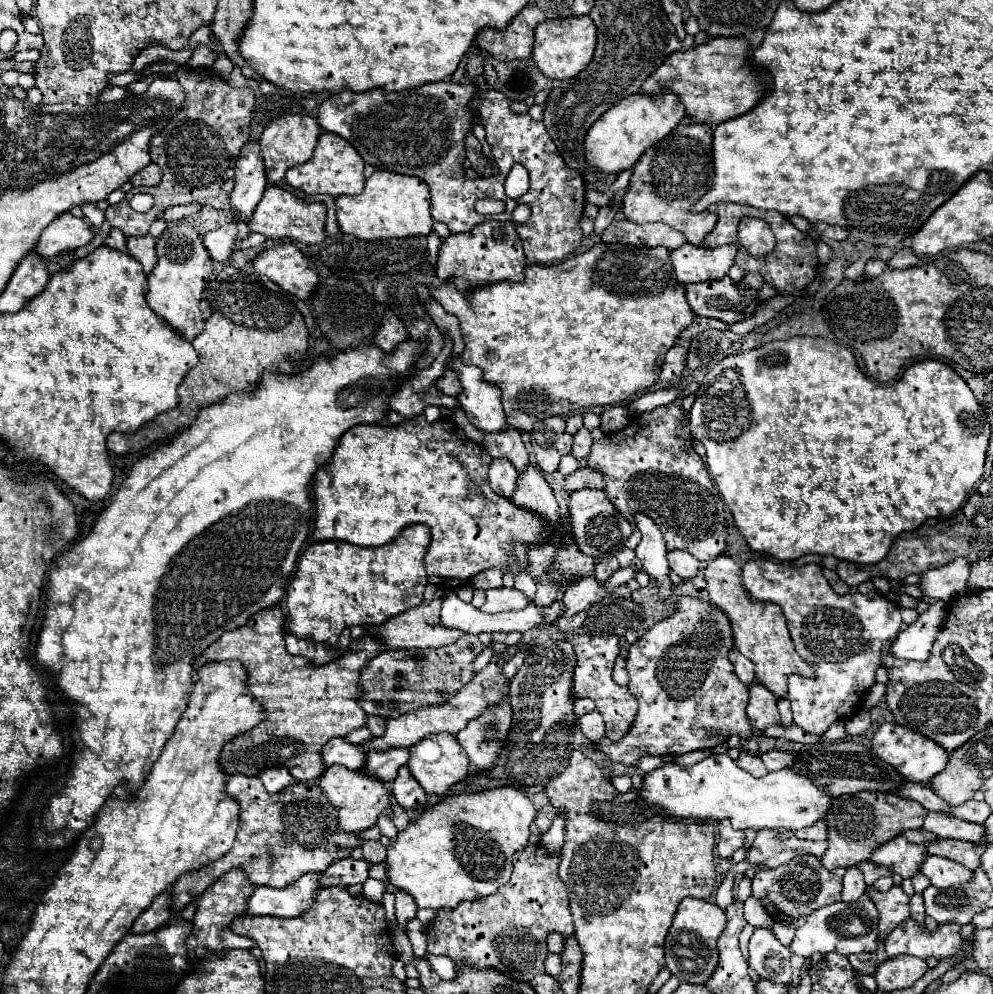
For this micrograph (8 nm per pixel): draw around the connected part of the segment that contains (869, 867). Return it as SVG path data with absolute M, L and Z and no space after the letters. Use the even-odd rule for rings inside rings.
M862 862L862 864L858 864L858 868L862 870L866 884L874 884L878 878L890 874L890 870L886 866L878 866L874 862Z

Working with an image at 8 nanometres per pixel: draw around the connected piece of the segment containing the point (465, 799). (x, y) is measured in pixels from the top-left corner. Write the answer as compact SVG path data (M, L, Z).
M512 786L484 790L478 794L464 792L458 796L450 796L440 804L428 806L420 814L420 818L408 824L408 828L400 832L398 838L392 840L388 846L388 856L384 864L390 884L412 894L420 908L434 910L456 908L464 900L490 896L510 880L512 856L526 848L530 838L530 826L536 820L536 814L538 810L530 802L530 798Z

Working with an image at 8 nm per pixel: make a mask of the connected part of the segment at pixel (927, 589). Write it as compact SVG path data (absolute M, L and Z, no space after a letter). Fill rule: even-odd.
M956 558L950 564L924 572L924 580L920 584L920 590L928 598L936 600L954 600L956 596L962 596L966 592L966 582L970 576L970 562L964 558Z

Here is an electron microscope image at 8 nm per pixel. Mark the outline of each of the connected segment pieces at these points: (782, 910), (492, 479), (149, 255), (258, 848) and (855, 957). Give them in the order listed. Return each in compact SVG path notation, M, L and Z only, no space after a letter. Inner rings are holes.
M804 854L792 858L788 864L782 864L772 870L758 870L752 880L752 894L764 904L768 914L776 922L792 924L800 916L806 916L808 912L822 908L832 902L840 902L840 892L842 892L842 878L834 876L828 872L816 856Z
M494 458L490 464L490 470L488 470L488 482L496 494L512 498L512 494L516 490L516 474L518 472L510 460Z
M142 236L142 238L128 238L128 252L140 260L146 276L148 272L152 272L152 268L156 266L156 238L154 236Z
M232 776L228 780L226 792L240 804L242 822L236 840L230 852L220 860L214 860L214 864L206 864L204 868L188 872L188 876L180 876L180 880L176 880L172 892L174 914L178 914L196 896L200 896L210 884L216 882L216 878L236 866L242 866L250 882L256 886L284 888L284 884L292 884L306 872L324 872L328 864L340 858L348 858L352 848L364 842L358 834L340 832L336 808L328 804L328 798L324 796L324 792L320 792L318 786L298 782L276 794L268 794L260 778Z
M878 940L878 947L874 954L852 954L848 956L849 962L856 971L865 975L873 975L877 966L886 960L884 940Z

